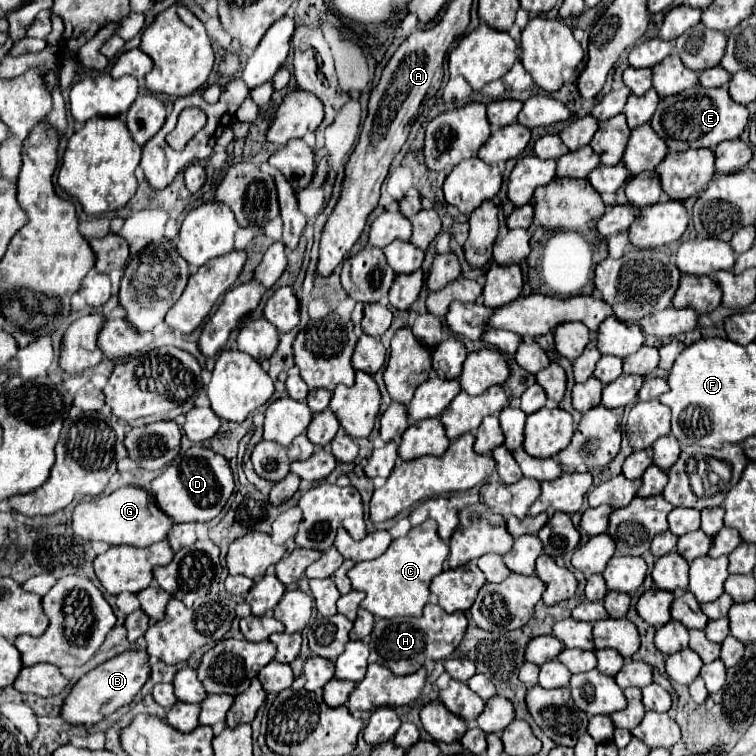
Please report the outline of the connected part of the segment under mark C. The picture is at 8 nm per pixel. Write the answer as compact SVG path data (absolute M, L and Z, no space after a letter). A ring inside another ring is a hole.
M431 518L415 526L403 538L395 538L391 546L377 558L359 562L349 570L353 590L365 592L361 608L379 618L395 616L421 616L423 606L429 602L429 584L433 576L443 572L443 562L449 556L449 546L437 534L437 522Z

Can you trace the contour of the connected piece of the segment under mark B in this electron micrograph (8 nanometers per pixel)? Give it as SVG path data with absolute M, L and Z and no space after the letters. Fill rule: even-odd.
M131 650L131 652L123 652L103 664L99 664L97 668L93 668L91 672L87 672L85 676L81 676L75 686L71 688L69 696L65 698L63 706L61 706L61 718L67 724L73 726L93 726L97 722L101 722L105 716L113 714L117 708L129 704L133 700L133 696L143 688L143 684L149 678L149 656L145 650Z

